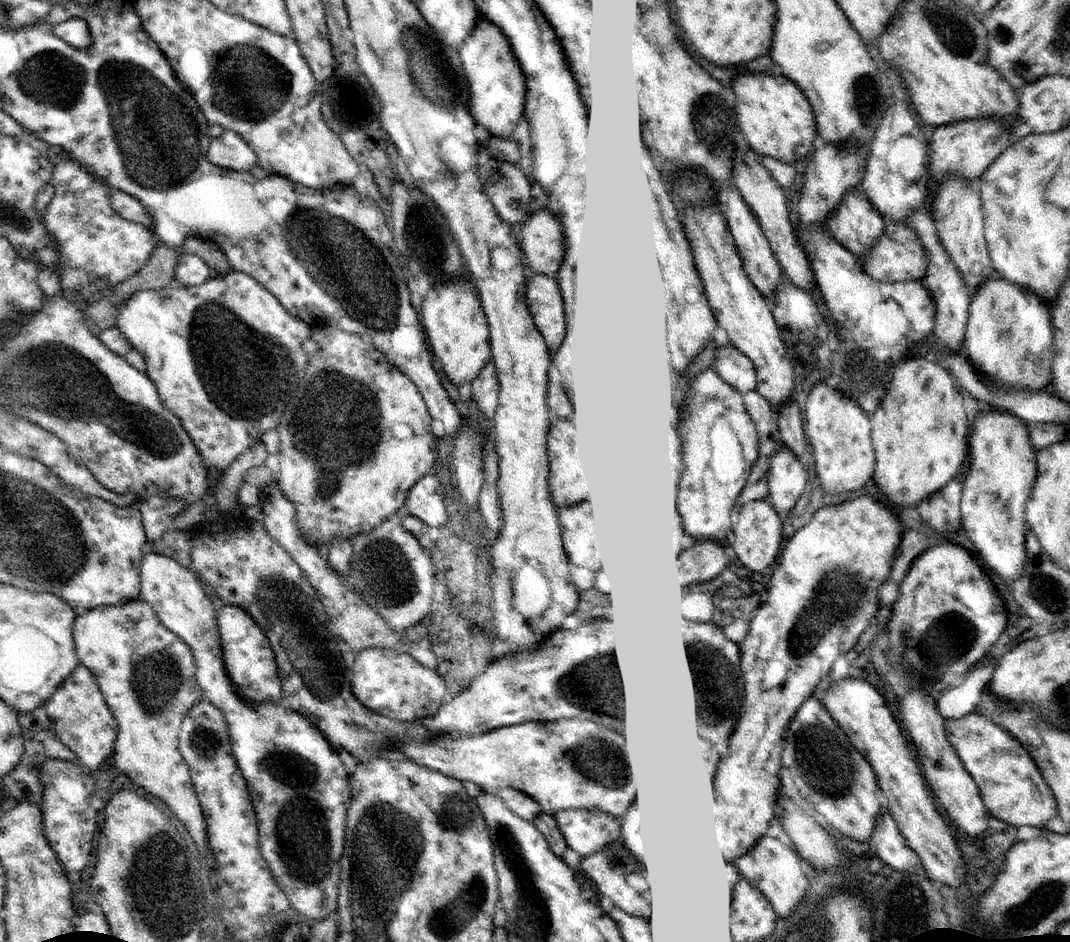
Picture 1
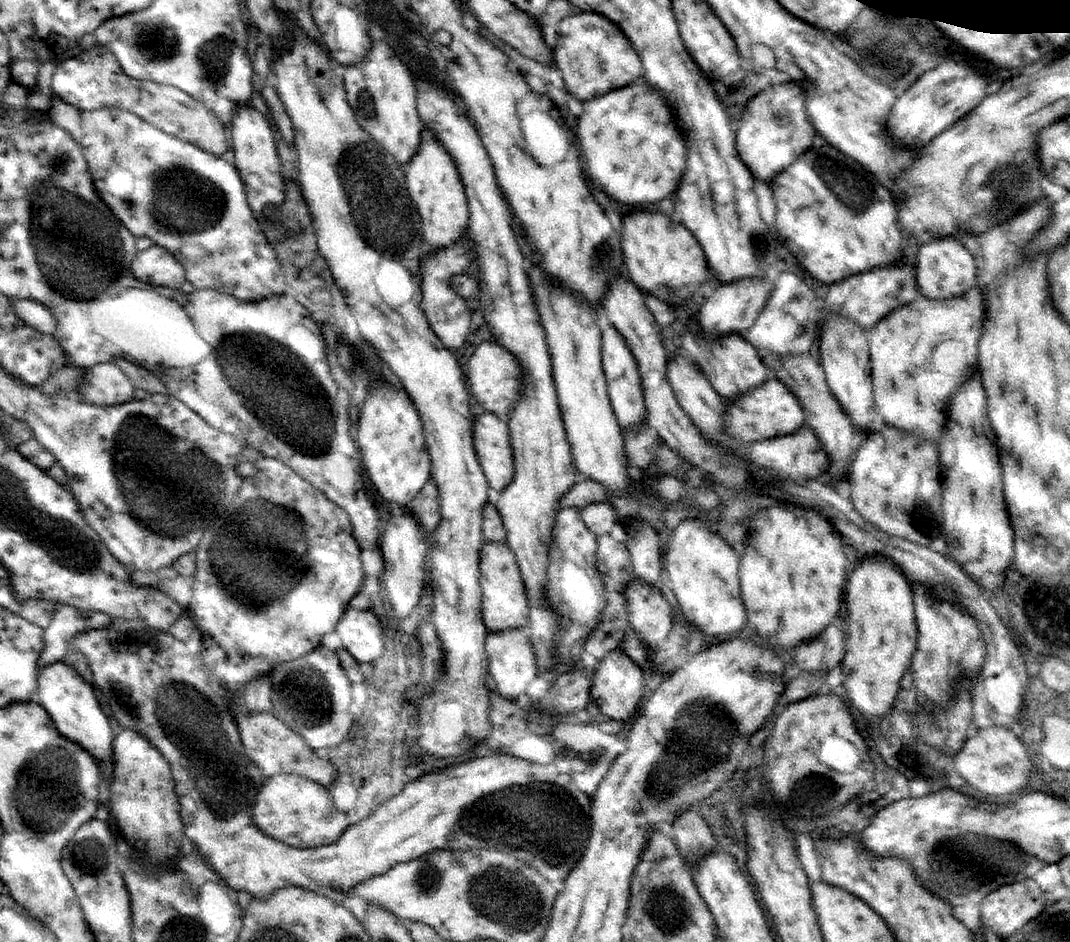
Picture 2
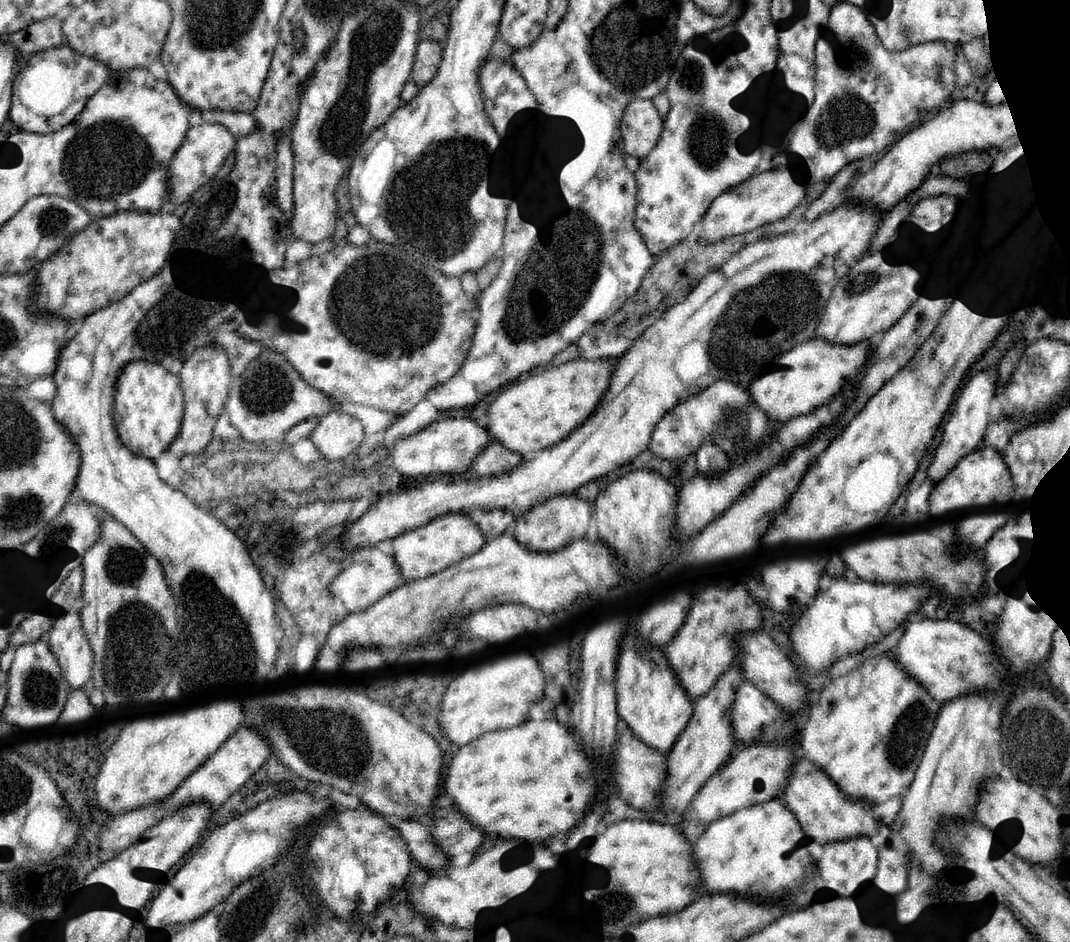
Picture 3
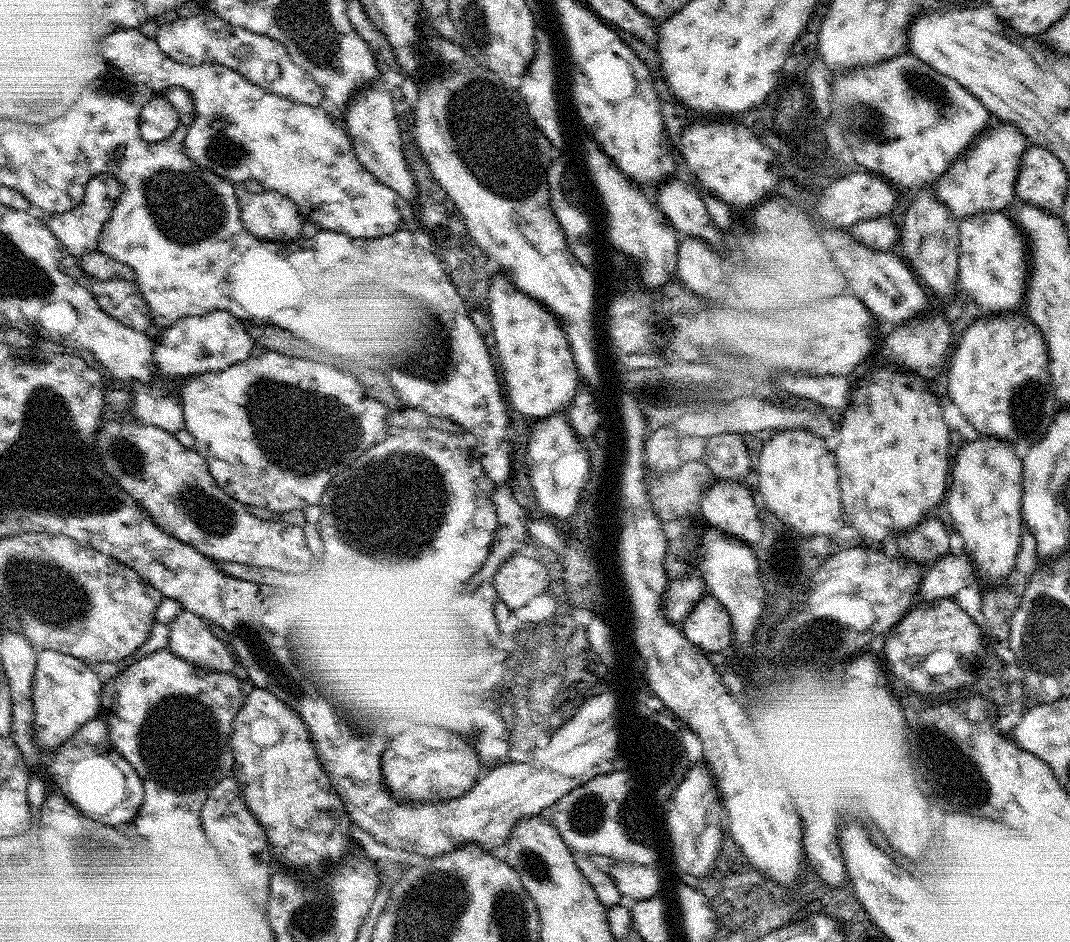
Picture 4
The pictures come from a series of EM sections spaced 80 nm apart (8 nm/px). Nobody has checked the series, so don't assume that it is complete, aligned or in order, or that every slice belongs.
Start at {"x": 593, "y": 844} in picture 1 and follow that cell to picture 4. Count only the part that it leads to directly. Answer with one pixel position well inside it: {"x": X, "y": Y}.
{"x": 638, "y": 883}

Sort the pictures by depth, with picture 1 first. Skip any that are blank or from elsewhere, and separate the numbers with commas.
1, 2, 3, 4

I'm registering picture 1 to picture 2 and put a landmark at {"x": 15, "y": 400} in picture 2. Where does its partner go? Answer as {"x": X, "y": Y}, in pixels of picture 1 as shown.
{"x": 97, "y": 292}

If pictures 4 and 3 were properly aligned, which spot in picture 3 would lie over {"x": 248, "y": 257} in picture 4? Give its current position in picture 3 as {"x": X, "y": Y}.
{"x": 596, "y": 116}

